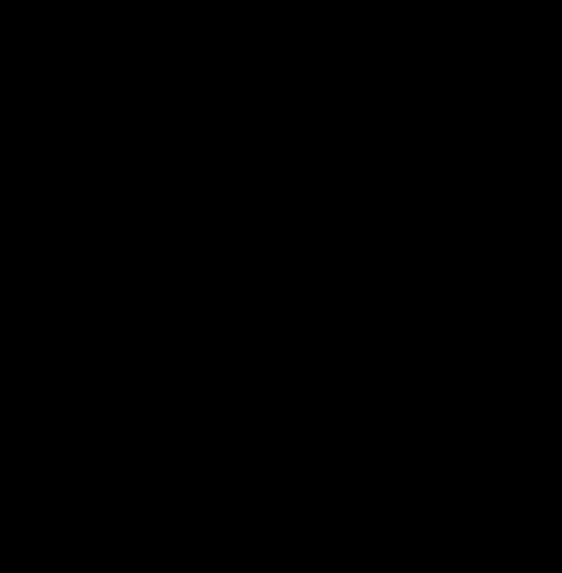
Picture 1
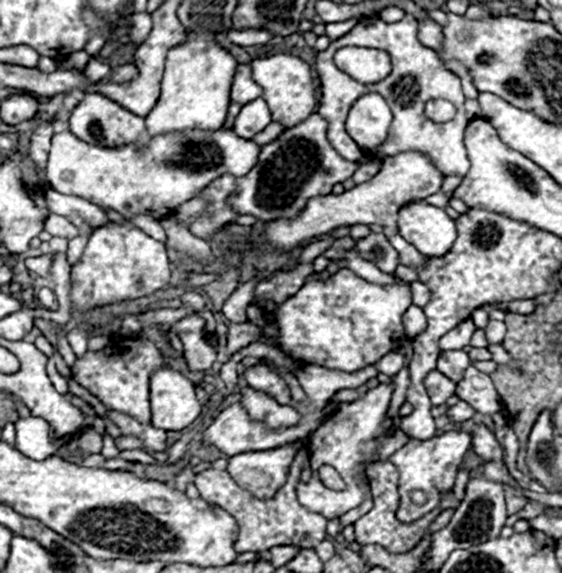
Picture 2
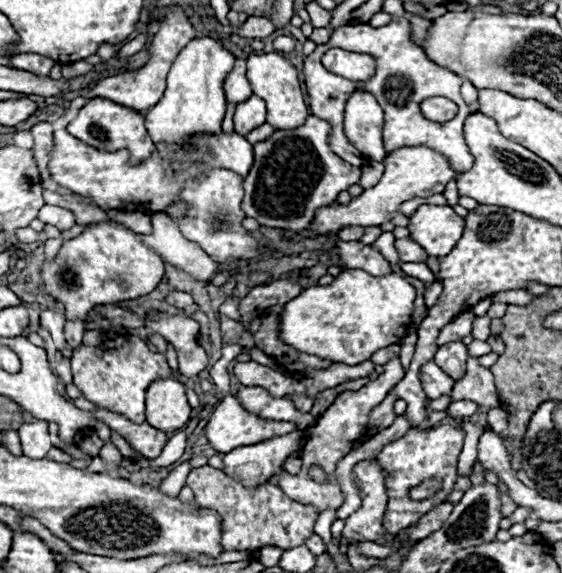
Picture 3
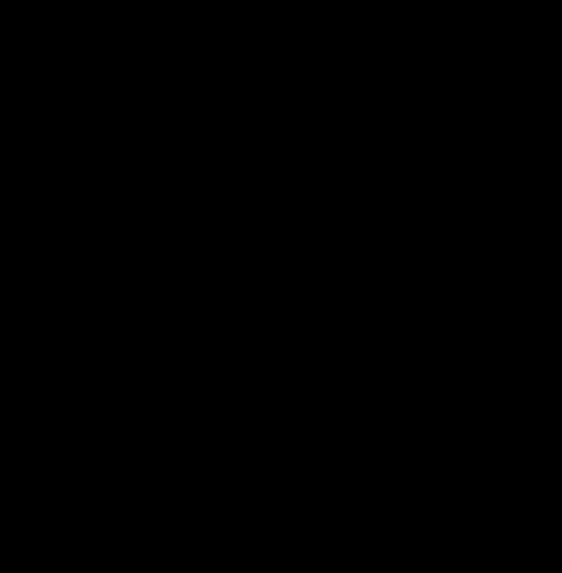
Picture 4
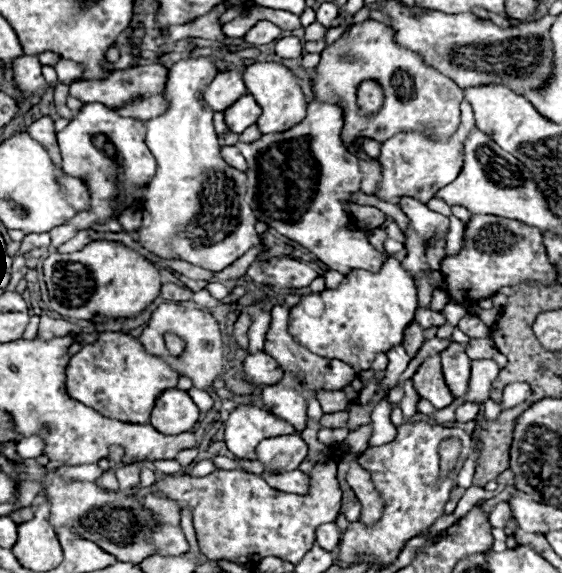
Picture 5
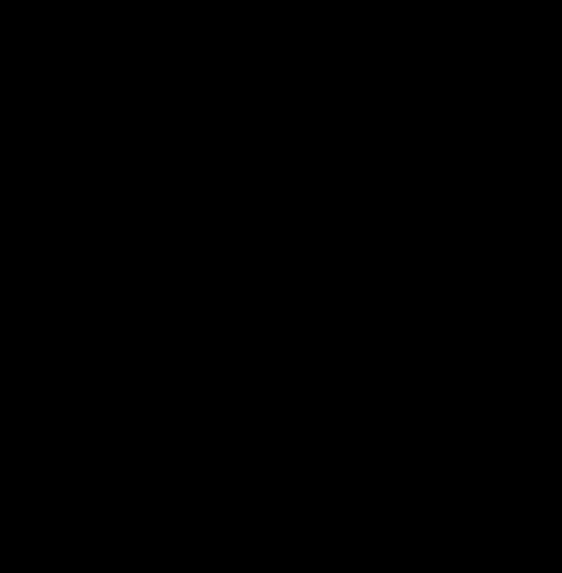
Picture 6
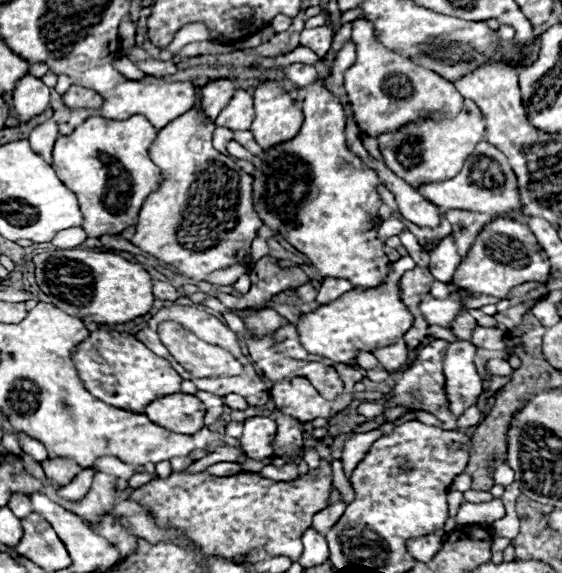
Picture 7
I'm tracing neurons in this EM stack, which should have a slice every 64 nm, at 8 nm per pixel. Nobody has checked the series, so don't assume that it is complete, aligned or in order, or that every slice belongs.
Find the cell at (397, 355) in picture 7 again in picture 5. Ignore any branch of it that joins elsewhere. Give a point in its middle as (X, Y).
(399, 361)

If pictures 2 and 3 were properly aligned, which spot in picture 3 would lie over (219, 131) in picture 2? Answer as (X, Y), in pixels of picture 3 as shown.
(220, 127)

